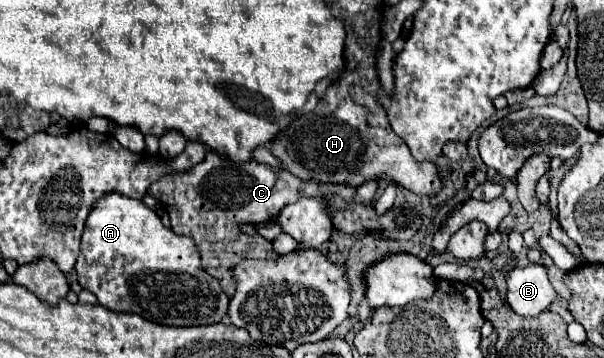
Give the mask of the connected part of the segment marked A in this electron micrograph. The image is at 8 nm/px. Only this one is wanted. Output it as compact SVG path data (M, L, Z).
M105 195L103 203L97 203L97 207L93 207L93 211L89 213L75 271L79 277L79 285L95 293L103 307L113 311L137 313L161 325L209 325L219 323L227 315L229 297L221 291L219 281L203 269L201 255L193 239L167 229L153 209L149 209L143 201L135 201L125 195Z

